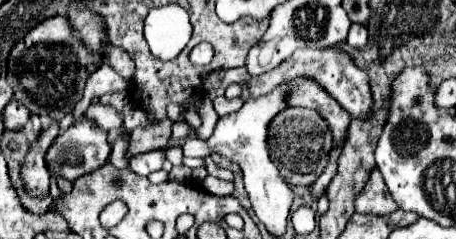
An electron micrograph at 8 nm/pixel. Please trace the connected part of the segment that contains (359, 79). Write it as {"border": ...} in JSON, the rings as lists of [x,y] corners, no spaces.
{"border":[[[339,44],[337,46],[329,46],[329,48],[321,48],[321,50],[313,50],[313,48],[295,50],[291,58],[287,58],[287,60],[281,62],[277,68],[273,68],[273,70],[257,76],[257,78],[251,78],[249,94],[253,98],[263,96],[263,94],[271,92],[279,82],[299,77],[313,80],[321,88],[325,88],[353,118],[369,118],[369,108],[371,108],[369,78],[367,78],[367,74],[363,70],[359,70],[351,62],[351,56],[345,50],[341,50]]]}

